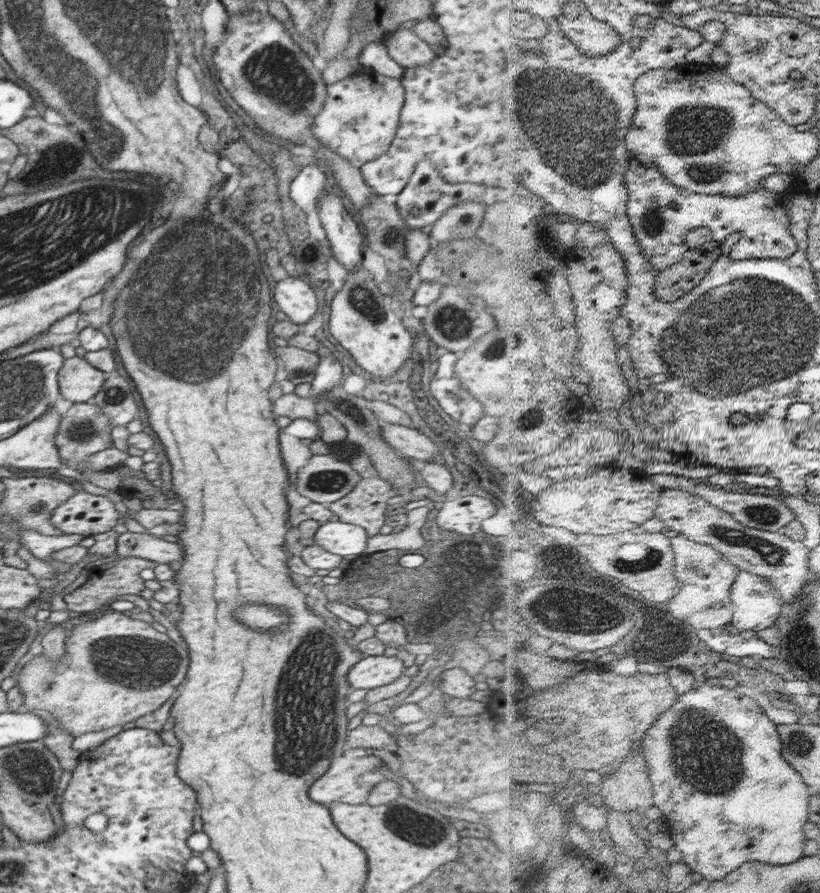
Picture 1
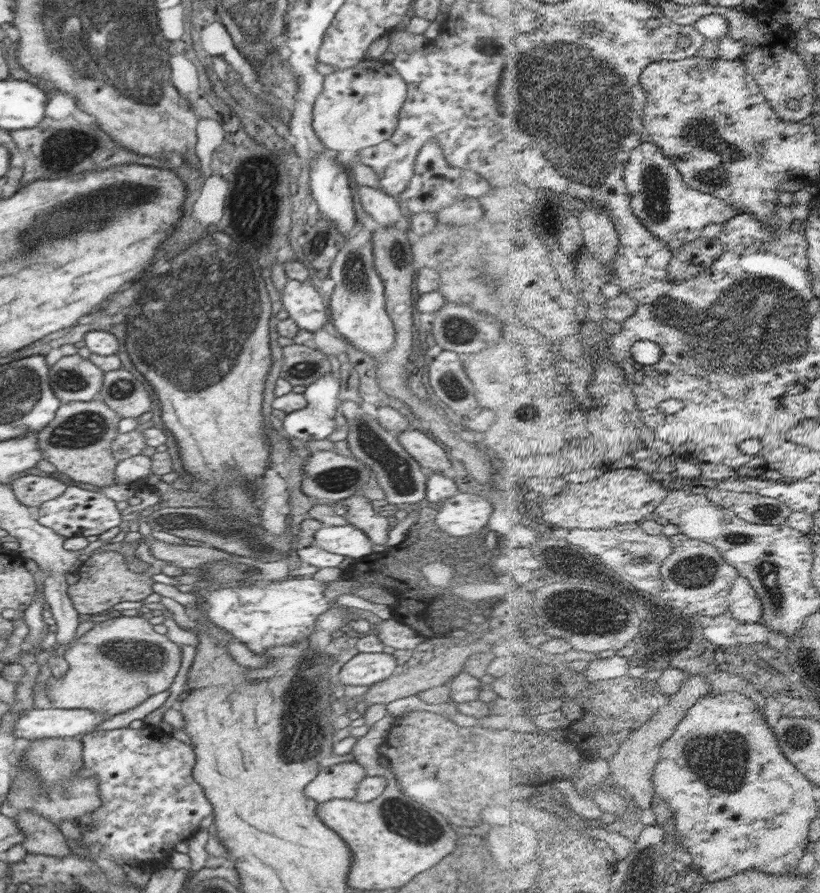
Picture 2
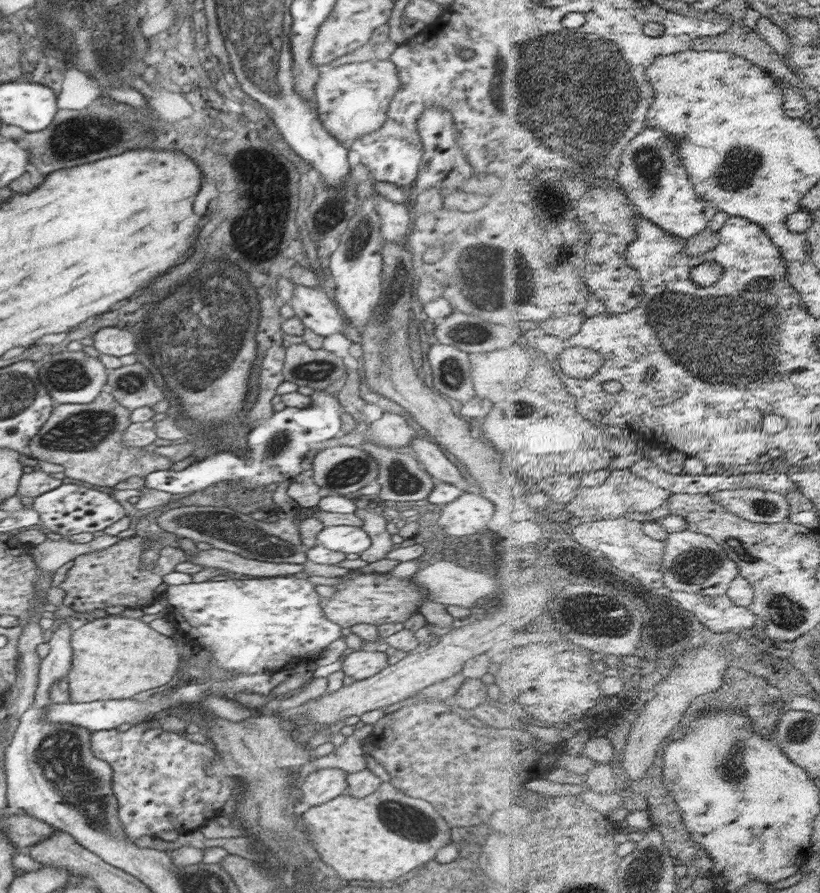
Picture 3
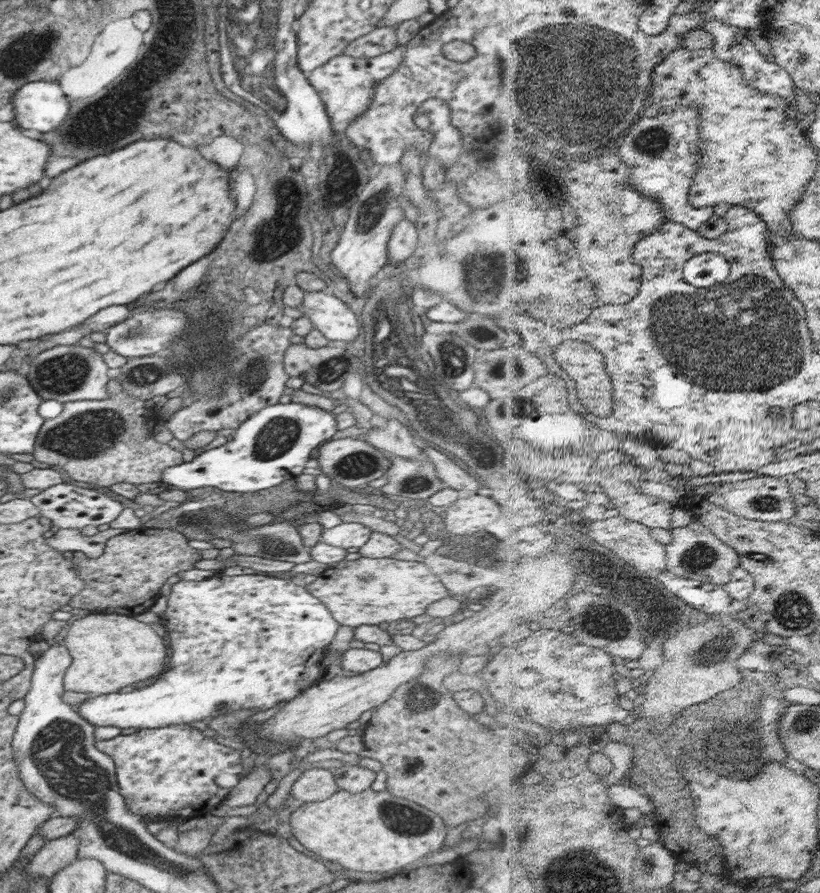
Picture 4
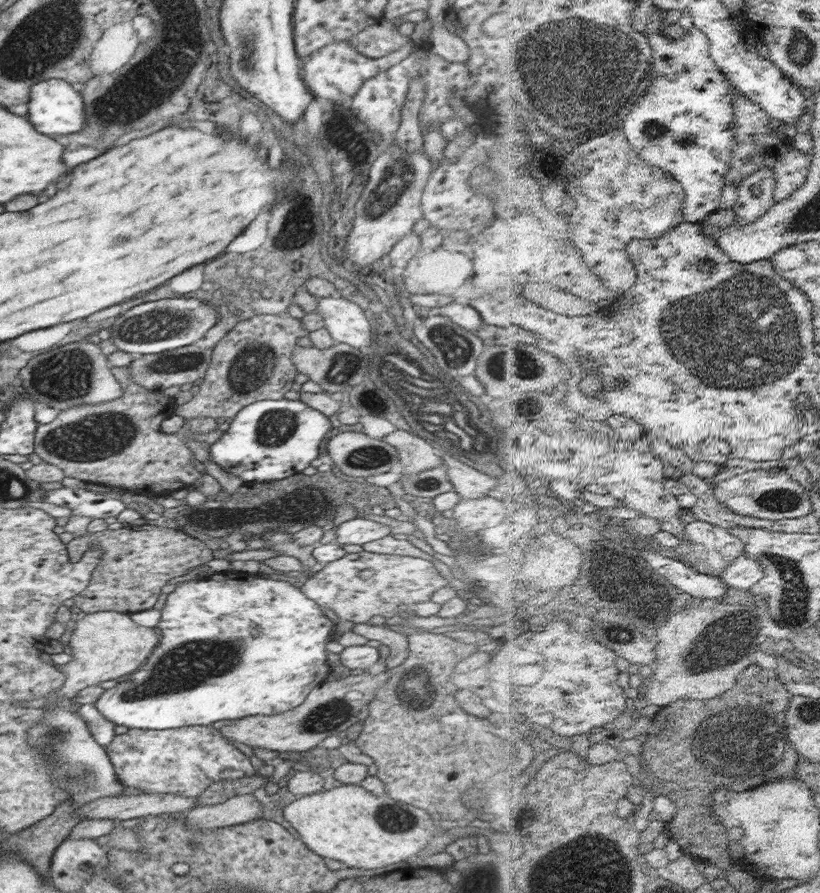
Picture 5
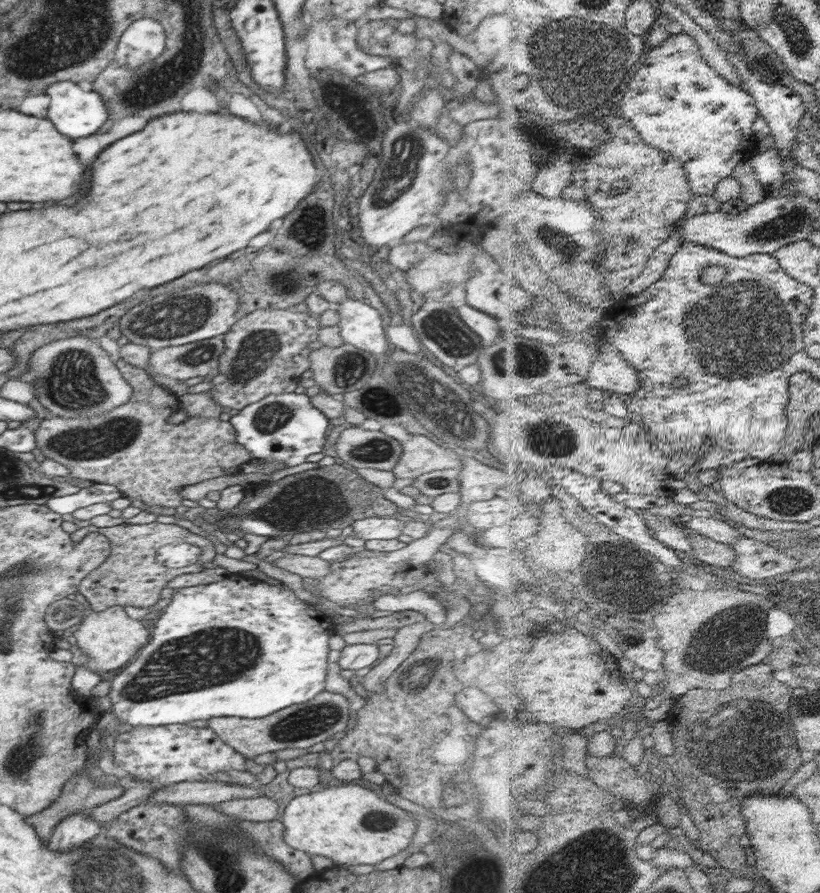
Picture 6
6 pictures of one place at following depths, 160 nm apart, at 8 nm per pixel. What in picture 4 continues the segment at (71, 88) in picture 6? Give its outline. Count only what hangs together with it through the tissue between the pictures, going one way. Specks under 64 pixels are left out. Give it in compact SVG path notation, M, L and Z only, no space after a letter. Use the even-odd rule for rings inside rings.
M32 81L23 84L11 98L10 104L15 110L16 122L22 128L28 130L38 130L38 132L48 132L50 128L58 128L62 120L68 116L70 102L62 92L59 83L54 81Z

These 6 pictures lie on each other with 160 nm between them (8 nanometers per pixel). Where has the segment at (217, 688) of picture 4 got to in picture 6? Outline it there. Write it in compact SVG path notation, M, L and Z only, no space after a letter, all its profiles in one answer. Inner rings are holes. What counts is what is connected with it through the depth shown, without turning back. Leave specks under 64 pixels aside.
M252 578L176 590L165 612L156 620L148 643L112 680L110 711L129 728L185 724L221 716L264 718L292 705L307 703L325 691L329 640L334 634L330 616L298 599L294 590L284 584L270 585Z

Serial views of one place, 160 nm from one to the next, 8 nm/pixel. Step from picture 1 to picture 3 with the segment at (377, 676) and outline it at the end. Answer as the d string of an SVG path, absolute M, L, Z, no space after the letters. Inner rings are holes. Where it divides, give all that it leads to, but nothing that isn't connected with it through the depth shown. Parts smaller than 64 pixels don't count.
M361 649L354 651L343 660L341 670L344 675L354 679L363 680L377 674L388 666L389 653L375 650Z

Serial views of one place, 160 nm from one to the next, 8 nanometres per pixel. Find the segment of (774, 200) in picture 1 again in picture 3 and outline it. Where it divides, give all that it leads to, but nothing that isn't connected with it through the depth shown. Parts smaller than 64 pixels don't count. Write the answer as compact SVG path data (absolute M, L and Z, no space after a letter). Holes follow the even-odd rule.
M648 126L624 152L618 181L636 203L641 215L668 232L691 239L707 230L708 224L718 215L719 208L698 194L691 174L683 163L683 155L682 146L674 135Z

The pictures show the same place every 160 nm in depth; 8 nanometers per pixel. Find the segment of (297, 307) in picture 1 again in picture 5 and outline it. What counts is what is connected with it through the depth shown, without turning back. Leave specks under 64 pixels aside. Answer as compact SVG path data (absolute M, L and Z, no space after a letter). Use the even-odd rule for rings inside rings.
M342 297L317 298L316 312L324 320L325 328L336 343L356 349L370 344L373 321L356 303Z

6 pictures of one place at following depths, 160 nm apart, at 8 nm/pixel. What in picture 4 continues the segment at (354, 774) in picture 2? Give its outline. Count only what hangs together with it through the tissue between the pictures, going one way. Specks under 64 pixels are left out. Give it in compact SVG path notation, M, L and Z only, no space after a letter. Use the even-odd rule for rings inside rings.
M306 769L291 787L291 796L302 802L320 802L340 790L331 770Z

